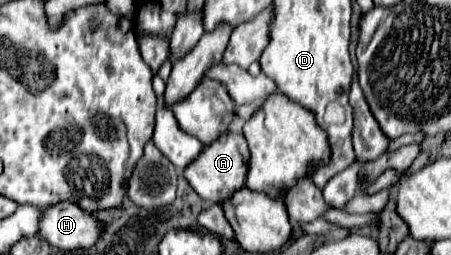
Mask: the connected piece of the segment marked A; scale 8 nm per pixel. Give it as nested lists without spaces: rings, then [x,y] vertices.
[[[227,132],[223,138],[215,140],[211,146],[205,146],[199,158],[185,168],[185,178],[191,188],[207,202],[223,204],[229,200],[237,190],[245,188],[245,174],[249,164],[249,148],[245,136],[241,132]]]

